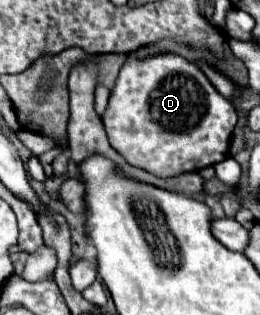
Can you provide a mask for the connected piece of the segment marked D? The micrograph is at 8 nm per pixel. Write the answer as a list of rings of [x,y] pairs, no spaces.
[[[138,52],[126,54],[126,62],[120,68],[116,84],[110,94],[108,108],[102,116],[108,140],[112,148],[128,160],[130,166],[138,166],[154,172],[156,176],[176,176],[182,172],[198,172],[228,156],[228,144],[232,128],[236,126],[236,110],[224,100],[204,72],[174,52],[160,52],[146,58],[138,58]]]

